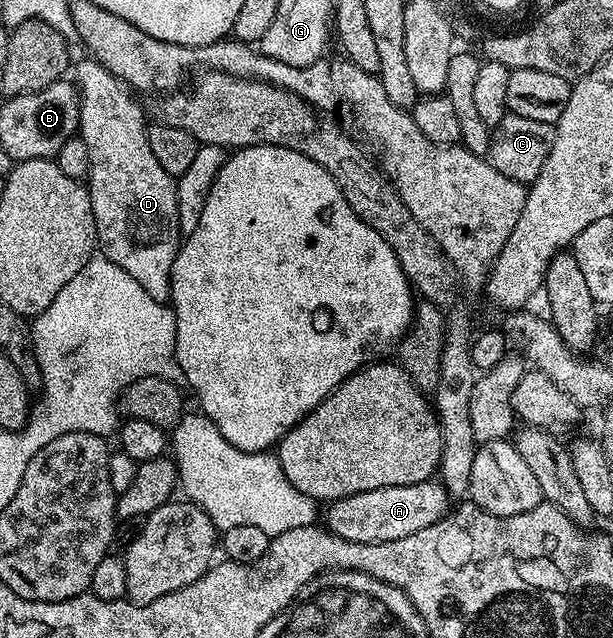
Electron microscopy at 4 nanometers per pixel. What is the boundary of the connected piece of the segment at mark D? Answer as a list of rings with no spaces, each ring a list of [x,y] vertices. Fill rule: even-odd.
[[[85,60],[78,65],[78,81],[76,80],[78,127],[84,143],[88,143],[88,188],[101,256],[128,271],[128,275],[132,275],[132,279],[136,279],[136,283],[140,283],[140,287],[144,287],[144,291],[152,295],[152,299],[169,302],[172,263],[184,237],[176,207],[175,178],[170,177],[168,171],[160,167],[156,155],[152,155],[152,147],[148,147],[146,138],[148,121],[147,118],[142,118],[141,107],[130,98],[131,90],[112,76],[99,61]]]

